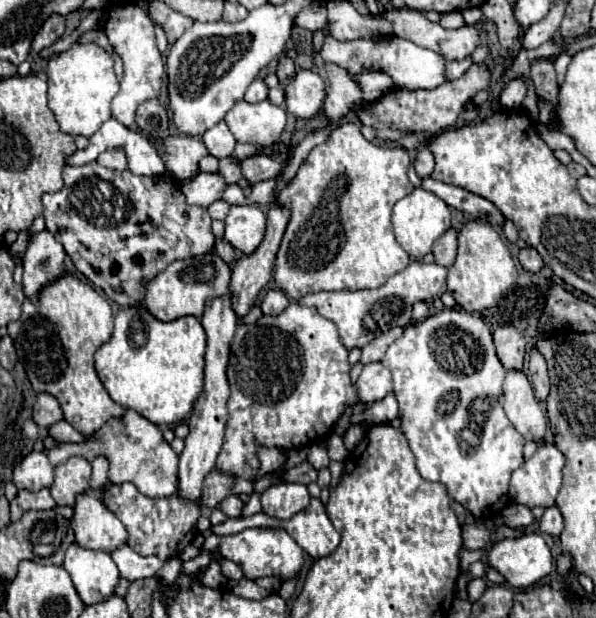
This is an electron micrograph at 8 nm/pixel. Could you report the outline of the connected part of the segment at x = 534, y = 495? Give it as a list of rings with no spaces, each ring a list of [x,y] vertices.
[[[542,443],[536,453],[512,473],[510,499],[530,509],[552,507],[562,485],[564,461],[556,445]]]

